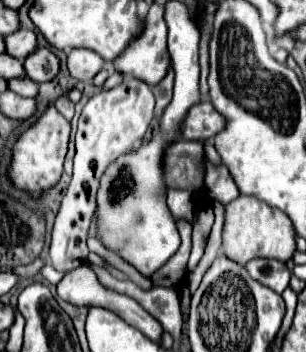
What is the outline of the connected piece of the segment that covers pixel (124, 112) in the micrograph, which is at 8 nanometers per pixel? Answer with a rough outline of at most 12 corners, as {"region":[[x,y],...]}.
{"region":[[124,76],[94,94],[76,130],[74,176],[52,228],[50,264],[88,258],[104,168],[142,140],[152,88]]}

